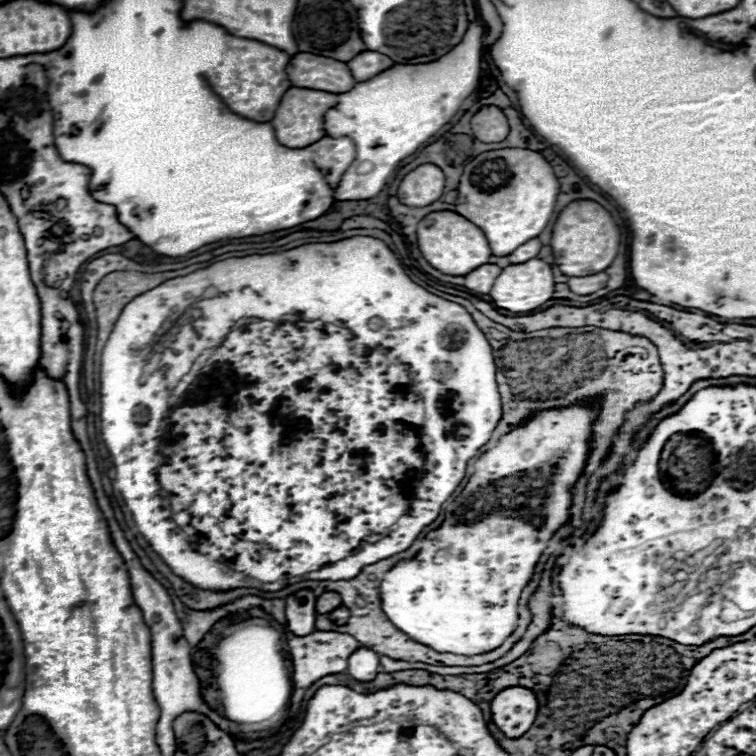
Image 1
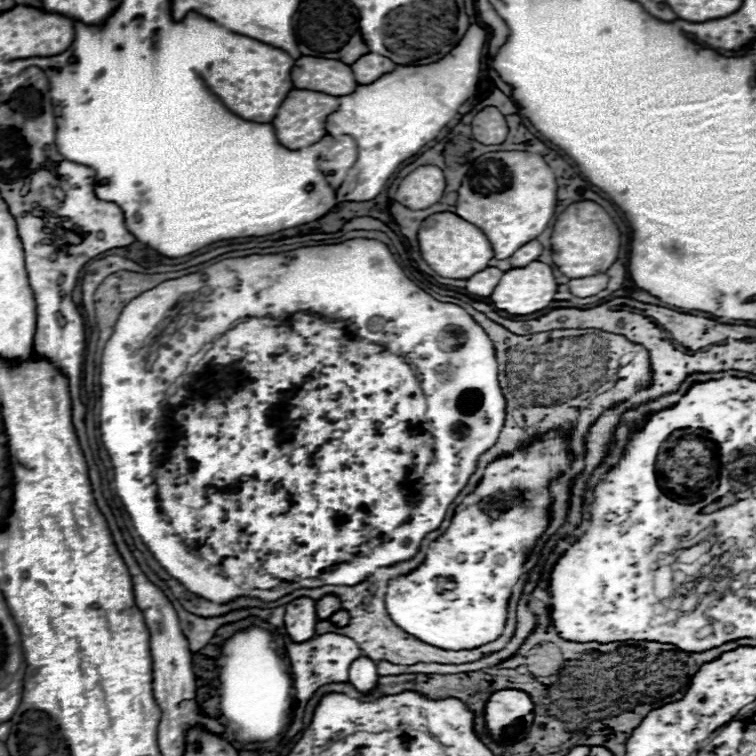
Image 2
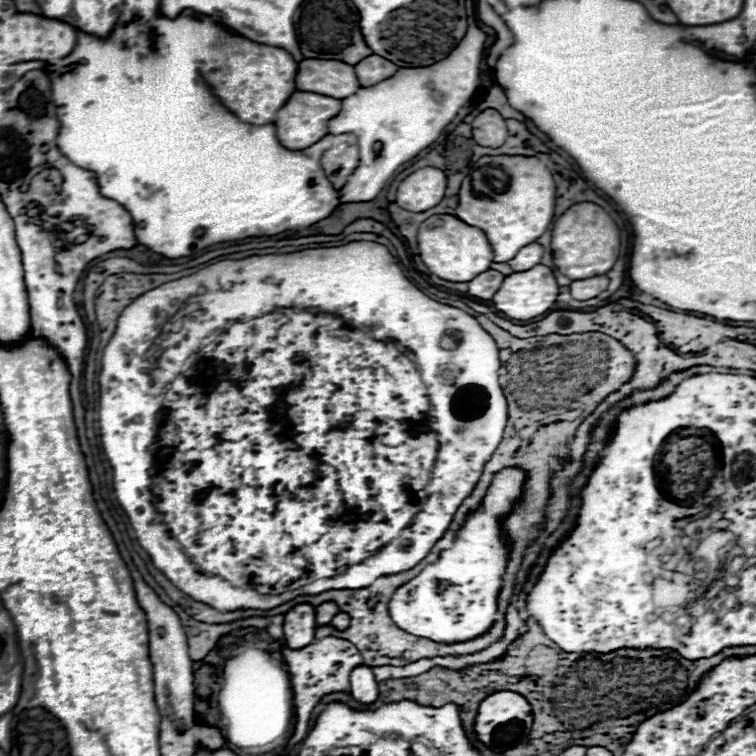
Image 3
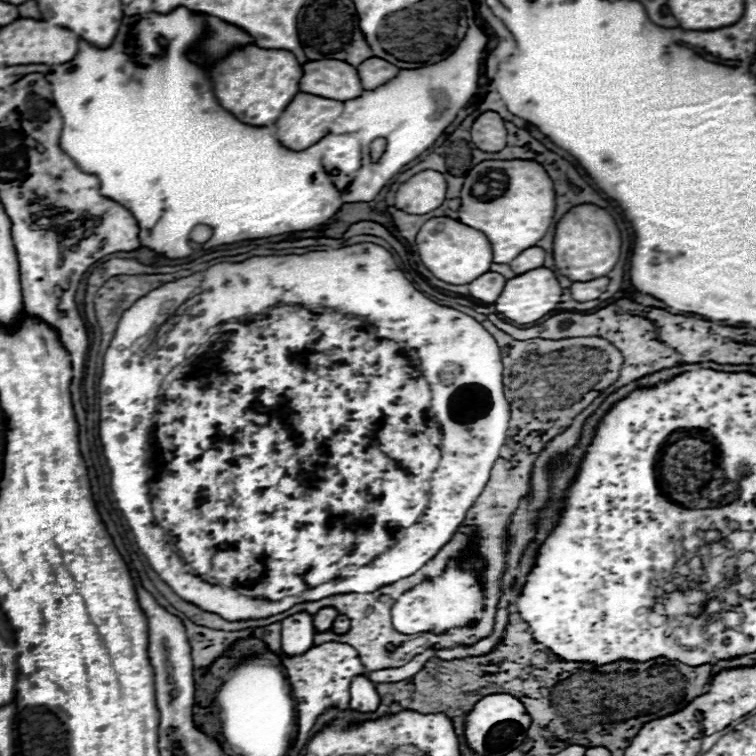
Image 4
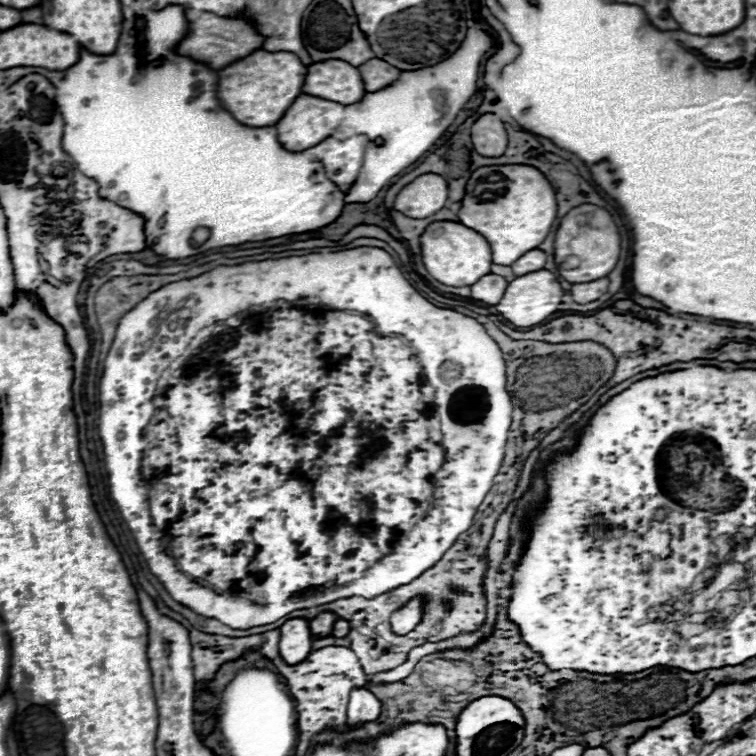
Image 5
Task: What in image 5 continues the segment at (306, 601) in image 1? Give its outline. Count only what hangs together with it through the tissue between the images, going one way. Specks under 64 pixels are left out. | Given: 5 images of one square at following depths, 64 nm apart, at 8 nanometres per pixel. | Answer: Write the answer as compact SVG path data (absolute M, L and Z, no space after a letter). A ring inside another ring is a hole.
M292 618L280 626L280 656L288 664L298 664L312 650L310 622L306 618Z

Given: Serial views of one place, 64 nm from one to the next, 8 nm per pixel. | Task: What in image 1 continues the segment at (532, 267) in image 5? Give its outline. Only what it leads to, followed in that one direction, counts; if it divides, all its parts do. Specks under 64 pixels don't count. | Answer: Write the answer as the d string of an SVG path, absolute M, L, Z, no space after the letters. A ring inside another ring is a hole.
M538 238L536 240L528 240L528 244L522 244L520 248L516 248L516 252L510 252L508 260L510 260L510 264L522 264L522 262L526 262L530 258L536 258L540 248L542 248L542 244L540 244Z

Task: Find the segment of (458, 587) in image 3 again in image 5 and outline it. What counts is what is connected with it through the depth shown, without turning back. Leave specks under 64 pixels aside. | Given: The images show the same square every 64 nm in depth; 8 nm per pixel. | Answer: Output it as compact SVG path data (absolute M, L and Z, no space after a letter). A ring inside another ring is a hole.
M414 596L412 600L408 600L408 604L398 608L392 614L392 620L390 620L392 632L398 634L398 636L404 636L404 634L412 632L422 620L422 604L424 604L422 596Z

